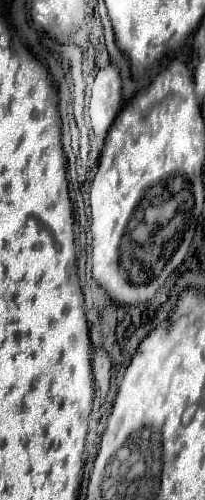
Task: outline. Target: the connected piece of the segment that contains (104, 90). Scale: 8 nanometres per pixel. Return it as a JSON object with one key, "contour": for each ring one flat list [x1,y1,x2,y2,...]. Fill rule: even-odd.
{"contour":[[109,64,107,68,99,70,89,104,91,130,99,144,103,144,119,110,121,110,121,76,117,66]]}

